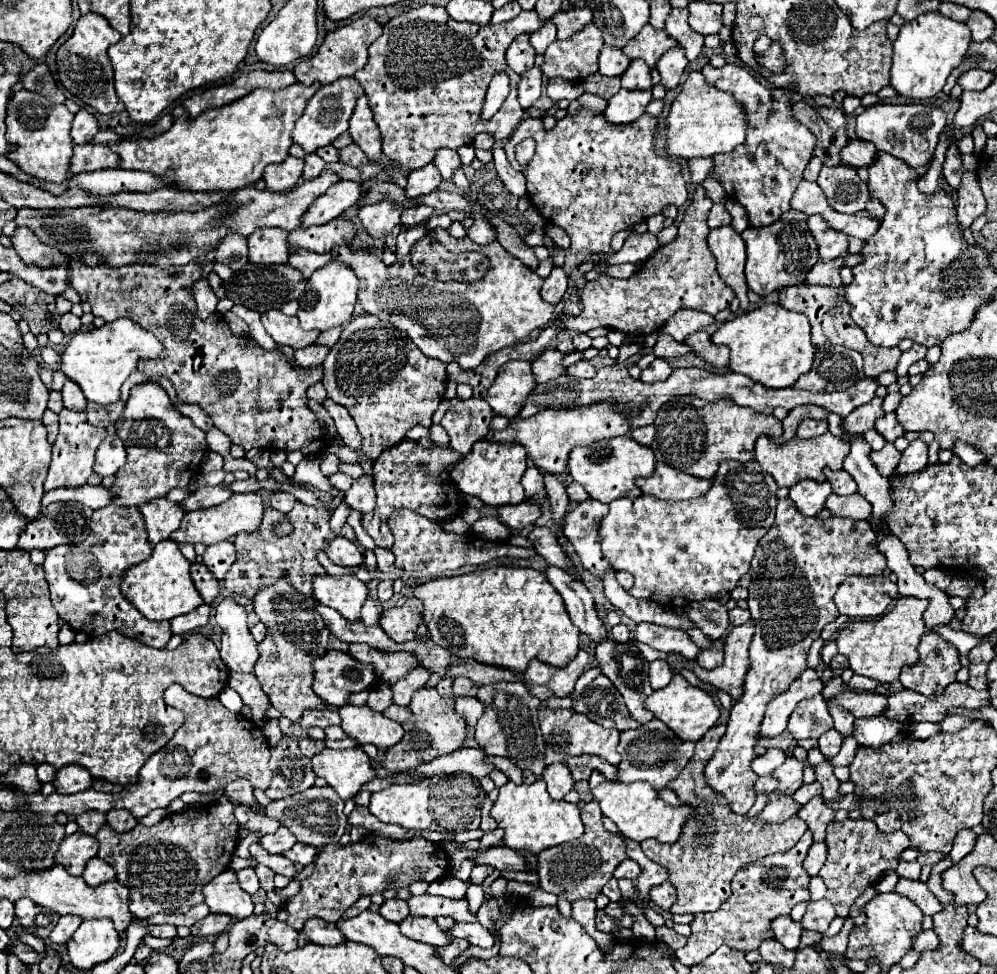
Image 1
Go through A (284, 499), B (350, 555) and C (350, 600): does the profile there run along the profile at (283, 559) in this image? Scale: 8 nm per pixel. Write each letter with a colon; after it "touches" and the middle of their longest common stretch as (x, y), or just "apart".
A: touches (281, 511)
B: touches (329, 543)
C: touches (312, 580)

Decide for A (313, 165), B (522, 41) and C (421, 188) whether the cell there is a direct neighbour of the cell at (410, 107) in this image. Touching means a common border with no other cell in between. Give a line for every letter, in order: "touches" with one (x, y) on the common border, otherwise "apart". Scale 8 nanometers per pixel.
A: apart
B: touches (507, 49)
C: touches (419, 168)

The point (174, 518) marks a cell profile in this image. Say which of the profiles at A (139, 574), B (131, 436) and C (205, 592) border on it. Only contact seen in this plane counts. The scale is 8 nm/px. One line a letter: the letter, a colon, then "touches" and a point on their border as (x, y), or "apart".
A: touches (160, 542)
B: touches (152, 500)
C: apart

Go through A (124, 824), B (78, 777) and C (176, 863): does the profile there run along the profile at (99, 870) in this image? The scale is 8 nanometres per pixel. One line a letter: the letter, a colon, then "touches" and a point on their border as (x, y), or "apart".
A: apart
B: apart
C: touches (109, 864)

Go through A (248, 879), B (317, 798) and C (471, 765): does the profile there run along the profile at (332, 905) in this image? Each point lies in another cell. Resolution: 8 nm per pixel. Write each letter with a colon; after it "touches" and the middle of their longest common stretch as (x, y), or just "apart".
A: apart
B: touches (329, 843)
C: apart

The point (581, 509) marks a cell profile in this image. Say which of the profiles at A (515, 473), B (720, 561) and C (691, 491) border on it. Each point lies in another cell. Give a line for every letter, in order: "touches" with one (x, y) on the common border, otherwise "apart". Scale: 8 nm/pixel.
A: apart
B: touches (599, 541)
C: apart

